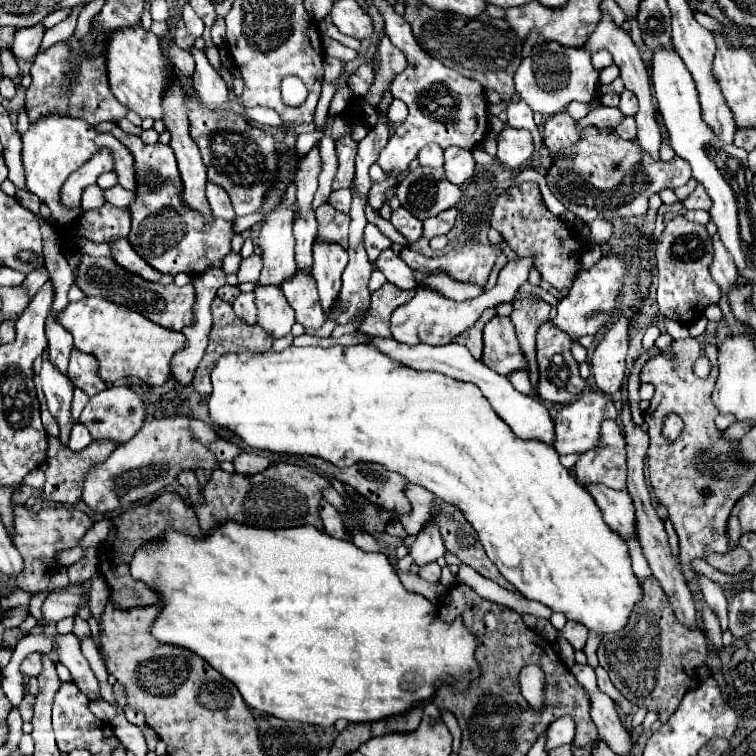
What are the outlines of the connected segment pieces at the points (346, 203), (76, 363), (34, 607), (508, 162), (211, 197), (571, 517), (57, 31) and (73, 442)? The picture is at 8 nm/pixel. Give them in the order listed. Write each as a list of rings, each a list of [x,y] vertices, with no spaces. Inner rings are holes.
[[[338,189],[338,191],[332,191],[332,193],[330,193],[330,199],[328,199],[328,203],[330,203],[332,207],[336,207],[338,211],[344,211],[344,213],[350,211],[350,201],[352,201],[350,189]]]
[[[72,347],[72,355],[70,355],[66,377],[76,387],[80,387],[84,393],[88,393],[90,397],[100,393],[102,389],[106,389],[104,381],[98,377],[94,357],[92,355],[84,355],[82,351],[76,351],[76,347]]]
[[[46,591],[44,593],[36,593],[36,597],[32,599],[32,603],[30,603],[30,611],[32,611],[32,616],[36,618],[38,621],[38,625],[43,626],[45,624],[45,621],[42,617],[41,607],[42,607],[42,601],[46,599]]]
[[[506,127],[497,138],[497,158],[508,169],[518,169],[526,161],[530,161],[534,151],[532,137],[524,129]]]
[[[208,183],[206,185],[206,197],[208,197],[208,203],[214,211],[214,217],[220,217],[220,219],[226,219],[226,221],[234,221],[234,209],[232,209],[232,203],[230,203],[230,197],[228,193],[214,185],[214,183]]]
[[[368,337],[366,345],[352,347],[288,347],[284,351],[228,353],[222,355],[212,369],[208,415],[218,429],[230,431],[250,449],[316,455],[336,467],[350,467],[358,461],[380,463],[404,475],[410,483],[426,487],[464,513],[466,521],[476,529],[486,555],[526,599],[540,601],[552,611],[566,613],[568,619],[586,625],[590,631],[600,635],[620,631],[634,603],[642,597],[624,541],[636,533],[634,505],[628,491],[576,483],[570,471],[560,463],[556,449],[550,447],[554,439],[554,421],[548,409],[538,397],[516,391],[506,377],[496,375],[496,371],[474,359],[464,345],[408,347],[394,339]]]
[[[78,5],[77,7],[72,8],[68,19],[45,31],[38,53],[47,50],[57,42],[65,41],[73,35],[74,29],[76,28],[78,15],[84,6],[85,5]]]
[[[76,423],[74,427],[72,427],[72,433],[70,433],[70,447],[72,447],[72,451],[80,451],[80,449],[84,449],[84,447],[88,447],[88,443],[92,441],[92,437],[90,437],[90,431],[88,431],[88,427],[84,427],[82,423]]]

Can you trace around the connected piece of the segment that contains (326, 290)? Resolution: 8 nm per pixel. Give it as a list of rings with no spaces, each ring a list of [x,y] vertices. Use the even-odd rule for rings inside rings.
[[[314,243],[314,263],[312,263],[312,275],[318,285],[320,303],[324,311],[332,311],[340,287],[342,287],[342,271],[348,263],[348,253],[336,243]]]

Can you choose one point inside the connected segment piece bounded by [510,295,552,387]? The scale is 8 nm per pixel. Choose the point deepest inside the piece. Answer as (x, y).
(529, 312)

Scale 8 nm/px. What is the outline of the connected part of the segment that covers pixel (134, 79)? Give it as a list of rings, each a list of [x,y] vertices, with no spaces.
[[[134,23],[132,27],[124,27],[122,31],[110,31],[106,35],[106,71],[108,71],[108,83],[114,93],[114,97],[128,107],[130,111],[138,113],[142,119],[162,117],[162,89],[164,89],[164,57],[160,55],[160,43],[158,37],[152,31],[146,31],[142,23]]]

